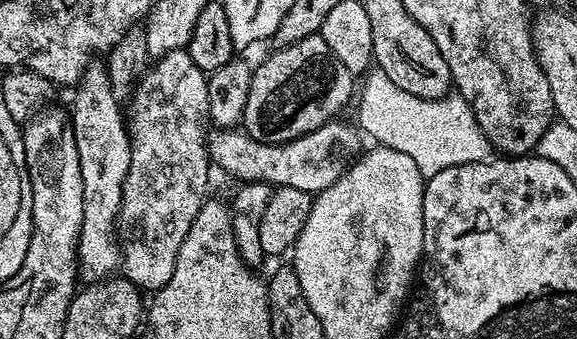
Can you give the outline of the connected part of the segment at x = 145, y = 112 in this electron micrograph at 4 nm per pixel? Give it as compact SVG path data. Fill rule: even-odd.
M186 49L173 51L161 56L159 67L151 66L139 78L129 96L128 130L130 132L130 164L128 177L122 190L122 204L116 224L116 234L122 248L120 271L125 278L131 279L143 292L153 293L166 284L168 277L176 269L176 257L196 213L200 213L208 198L206 186L210 183L212 160L208 146L207 119L208 78Z

